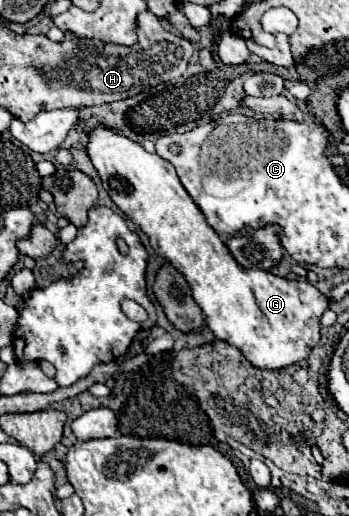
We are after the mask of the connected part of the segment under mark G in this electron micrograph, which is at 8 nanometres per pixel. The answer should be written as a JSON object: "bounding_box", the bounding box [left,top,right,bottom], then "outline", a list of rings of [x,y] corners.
{"bounding_box":[86,124,328,370],"outline":[[[100,124],[88,132],[86,152],[112,202],[150,238],[152,248],[160,256],[168,258],[184,274],[192,288],[194,300],[204,312],[204,322],[216,340],[238,348],[254,368],[262,370],[284,370],[310,354],[310,350],[320,342],[320,318],[328,308],[326,296],[320,294],[314,284],[308,280],[286,280],[266,270],[246,270],[238,266],[226,250],[224,242],[206,224],[202,212],[186,194],[174,166],[158,154],[146,152],[134,140]]]}

